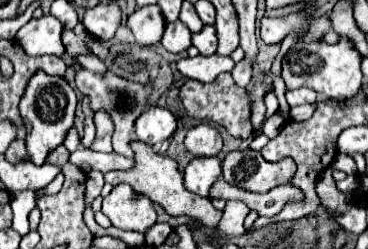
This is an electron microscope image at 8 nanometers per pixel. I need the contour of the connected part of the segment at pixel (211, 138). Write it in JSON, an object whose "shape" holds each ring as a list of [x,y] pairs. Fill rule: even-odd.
{"shape":[[[198,125],[188,131],[184,145],[194,157],[210,157],[222,149],[222,137],[212,125]]]}

